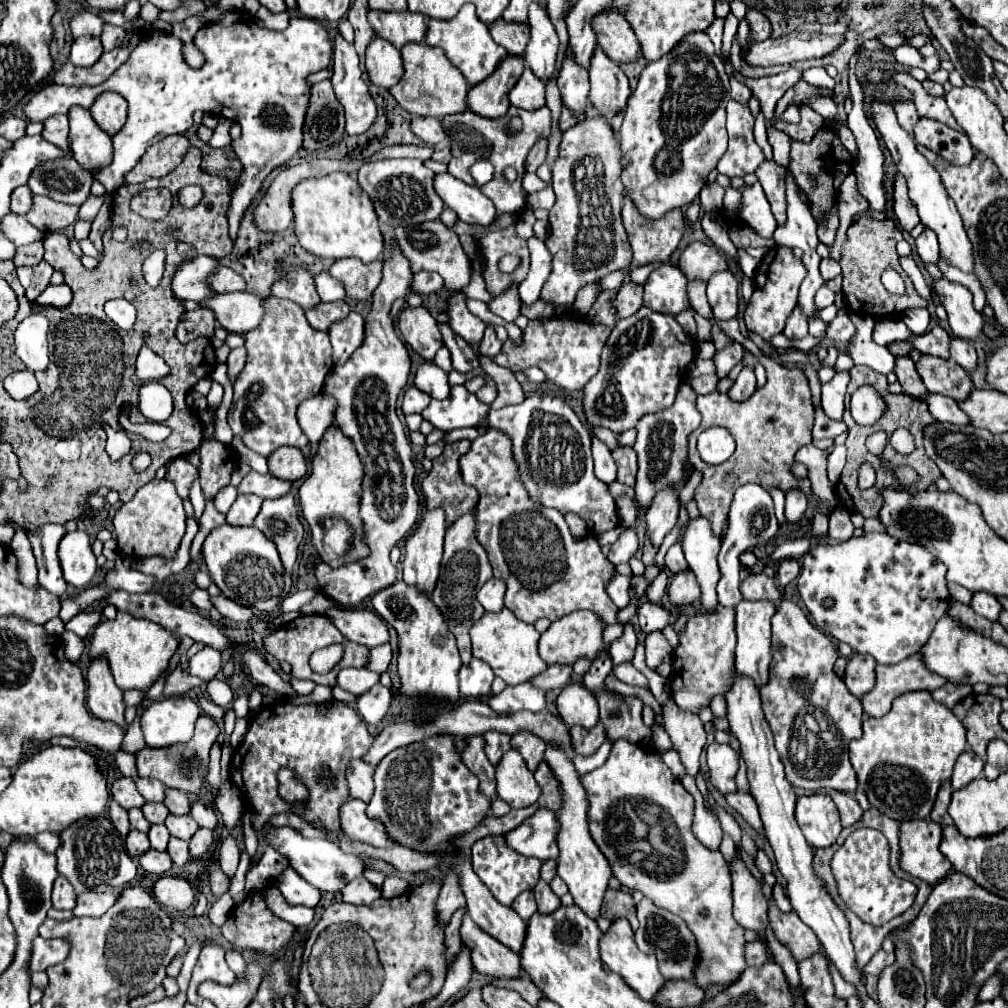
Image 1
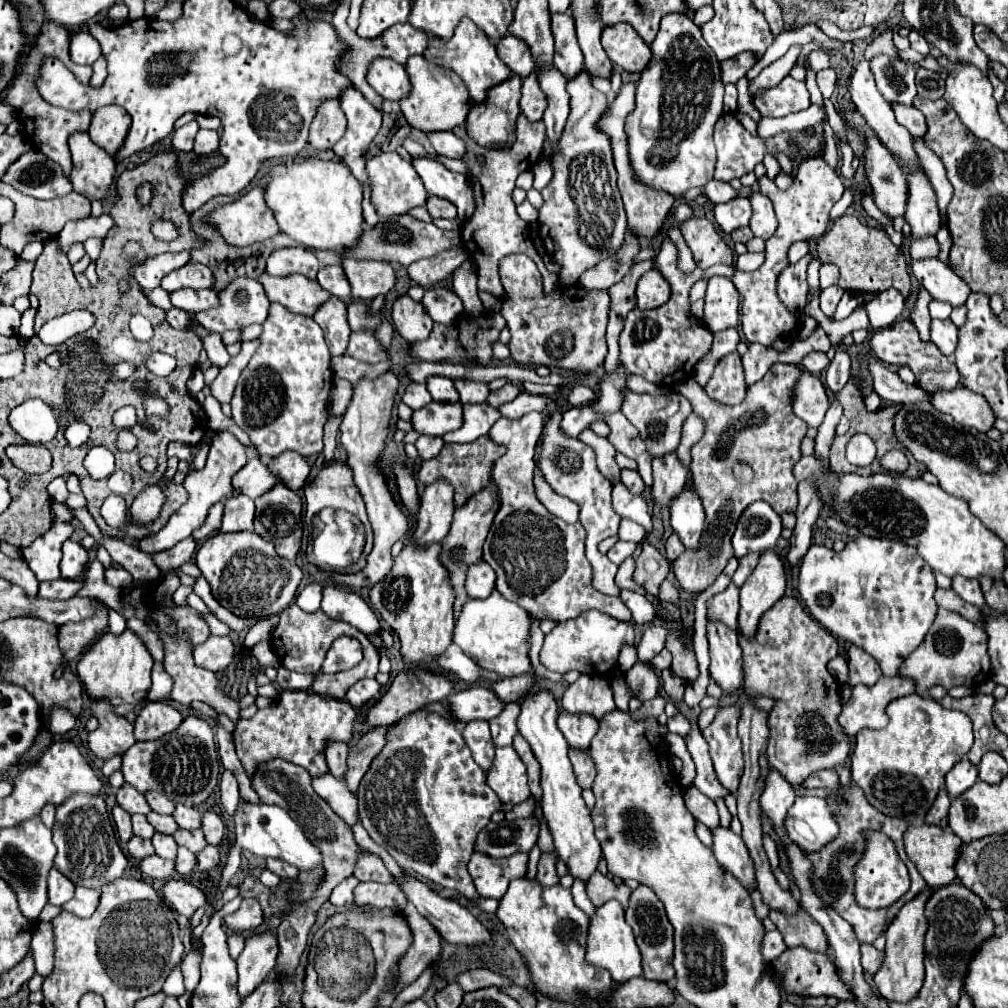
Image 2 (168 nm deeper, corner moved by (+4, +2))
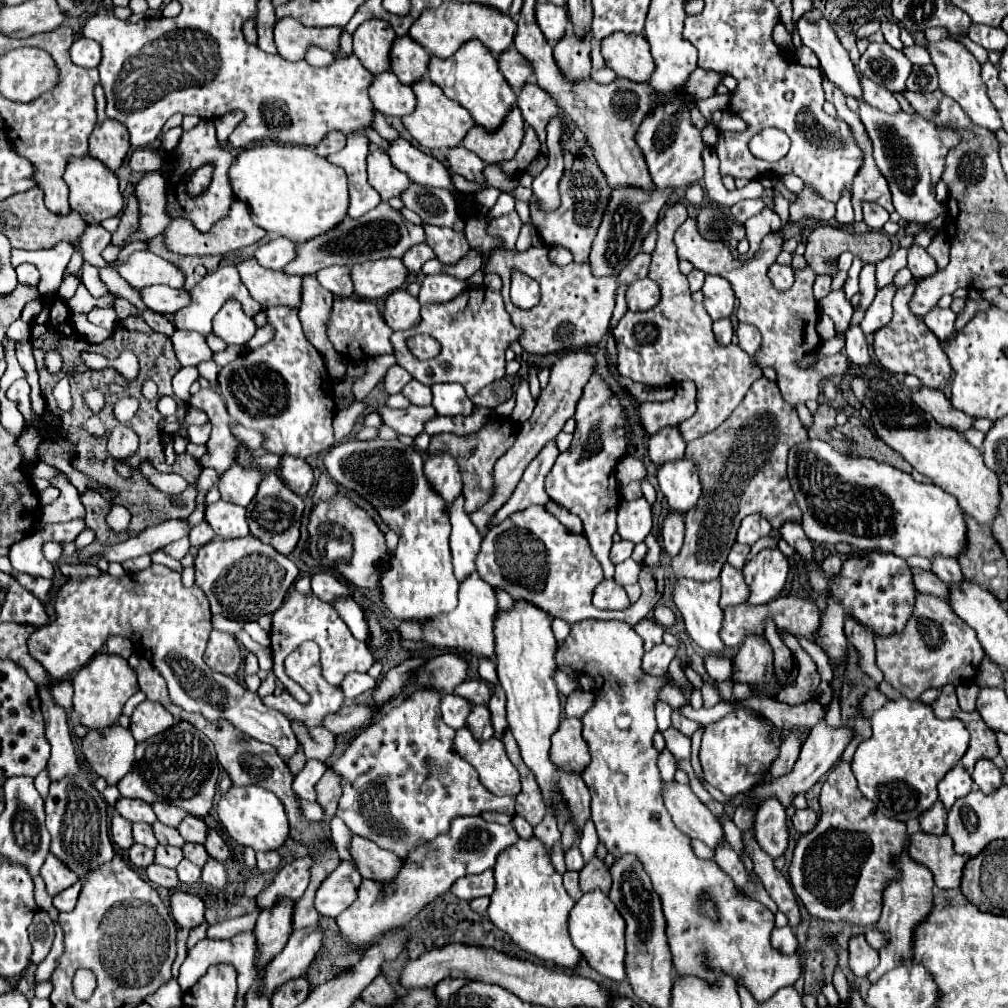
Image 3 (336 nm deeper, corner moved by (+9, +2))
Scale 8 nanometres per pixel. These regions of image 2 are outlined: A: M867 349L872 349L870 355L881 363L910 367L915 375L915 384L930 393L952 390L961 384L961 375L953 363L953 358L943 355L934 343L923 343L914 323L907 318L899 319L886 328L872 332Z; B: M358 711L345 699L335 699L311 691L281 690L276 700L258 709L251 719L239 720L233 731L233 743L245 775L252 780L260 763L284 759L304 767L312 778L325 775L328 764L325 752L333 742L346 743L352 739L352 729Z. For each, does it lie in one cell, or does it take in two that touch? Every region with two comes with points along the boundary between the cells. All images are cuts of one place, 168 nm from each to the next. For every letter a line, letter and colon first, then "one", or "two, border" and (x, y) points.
A: one
B: one

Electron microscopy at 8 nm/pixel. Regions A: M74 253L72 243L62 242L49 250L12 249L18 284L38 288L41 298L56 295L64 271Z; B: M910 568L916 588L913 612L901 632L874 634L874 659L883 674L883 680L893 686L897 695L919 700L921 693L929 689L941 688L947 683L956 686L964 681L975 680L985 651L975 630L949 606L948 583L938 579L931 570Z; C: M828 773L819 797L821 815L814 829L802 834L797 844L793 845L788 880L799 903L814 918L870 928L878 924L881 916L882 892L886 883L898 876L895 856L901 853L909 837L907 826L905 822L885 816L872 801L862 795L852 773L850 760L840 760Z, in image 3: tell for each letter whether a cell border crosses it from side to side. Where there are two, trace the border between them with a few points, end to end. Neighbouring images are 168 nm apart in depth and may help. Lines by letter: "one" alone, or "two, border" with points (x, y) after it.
A: two, border (16, 267), (23, 262), (31, 263), (40, 274), (38, 287)
B: two, border (916, 592), (920, 591), (947, 598)
C: one

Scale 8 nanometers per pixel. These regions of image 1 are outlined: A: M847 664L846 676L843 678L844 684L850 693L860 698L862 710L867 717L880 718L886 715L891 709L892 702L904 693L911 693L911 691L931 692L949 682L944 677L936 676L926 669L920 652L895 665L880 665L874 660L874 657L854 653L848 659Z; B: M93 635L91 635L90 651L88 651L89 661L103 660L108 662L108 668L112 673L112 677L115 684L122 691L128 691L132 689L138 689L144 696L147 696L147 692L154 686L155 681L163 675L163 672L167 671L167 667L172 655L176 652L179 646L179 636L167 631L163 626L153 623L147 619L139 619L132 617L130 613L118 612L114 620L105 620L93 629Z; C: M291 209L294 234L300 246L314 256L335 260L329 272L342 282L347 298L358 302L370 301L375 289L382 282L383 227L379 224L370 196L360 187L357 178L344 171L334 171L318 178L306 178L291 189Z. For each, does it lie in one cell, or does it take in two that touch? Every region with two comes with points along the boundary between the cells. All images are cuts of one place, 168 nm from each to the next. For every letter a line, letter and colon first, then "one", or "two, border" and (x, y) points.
A: two, border (878, 664), (874, 670), (875, 683), (860, 698)
B: one
C: two, border (335, 260), (342, 257), (355, 257), (364, 262), (380, 260)

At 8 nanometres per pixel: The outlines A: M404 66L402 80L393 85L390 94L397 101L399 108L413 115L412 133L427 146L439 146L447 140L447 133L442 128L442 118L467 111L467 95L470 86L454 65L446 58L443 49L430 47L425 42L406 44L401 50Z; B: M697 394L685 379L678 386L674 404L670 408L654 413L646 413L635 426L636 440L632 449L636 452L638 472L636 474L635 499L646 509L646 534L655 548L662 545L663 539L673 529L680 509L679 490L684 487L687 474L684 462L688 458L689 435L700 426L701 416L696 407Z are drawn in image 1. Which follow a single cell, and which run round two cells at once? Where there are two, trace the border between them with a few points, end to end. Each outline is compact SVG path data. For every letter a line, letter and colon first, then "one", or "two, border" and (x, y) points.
A: two, border (413, 116), (434, 116), (441, 119)
B: two, border (678, 490), (672, 486), (658, 490), (651, 498), (651, 502), (646, 509)

